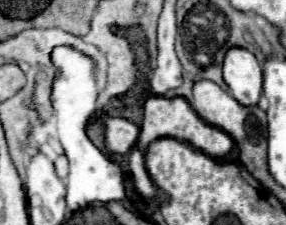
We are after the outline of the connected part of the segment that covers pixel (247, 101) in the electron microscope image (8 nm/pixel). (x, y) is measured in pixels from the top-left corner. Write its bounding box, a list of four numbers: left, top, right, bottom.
[223,47,263,105]

